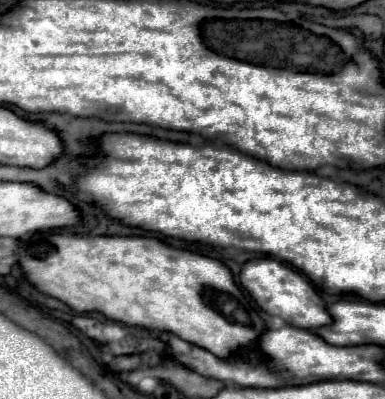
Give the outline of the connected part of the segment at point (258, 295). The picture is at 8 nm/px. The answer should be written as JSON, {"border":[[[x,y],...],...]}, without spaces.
{"border":[[[258,257],[246,261],[240,269],[240,283],[262,311],[266,311],[268,315],[282,317],[292,327],[316,329],[322,325],[330,325],[332,321],[332,317],[326,311],[326,303],[316,295],[308,279],[302,277],[302,273],[288,267],[286,263],[280,263],[272,257]]]}

